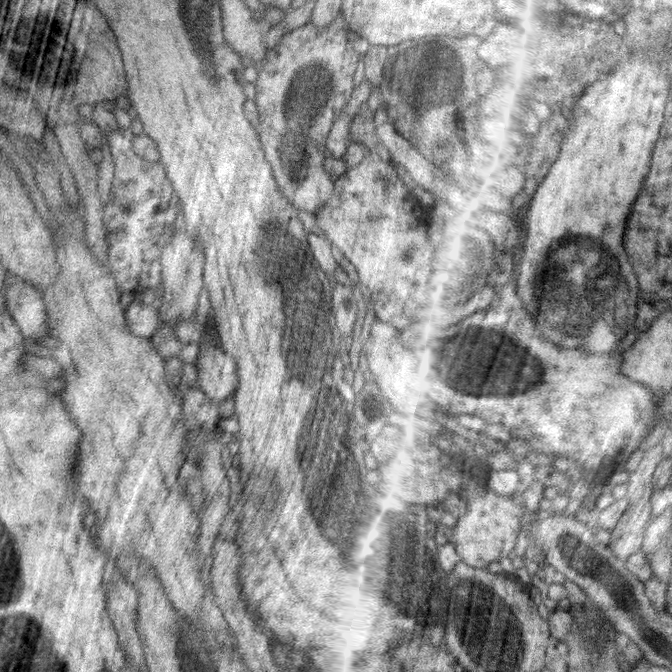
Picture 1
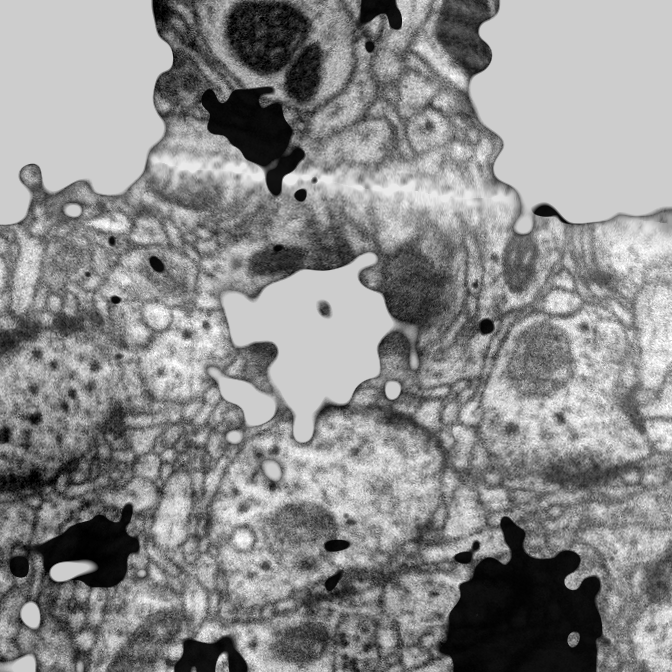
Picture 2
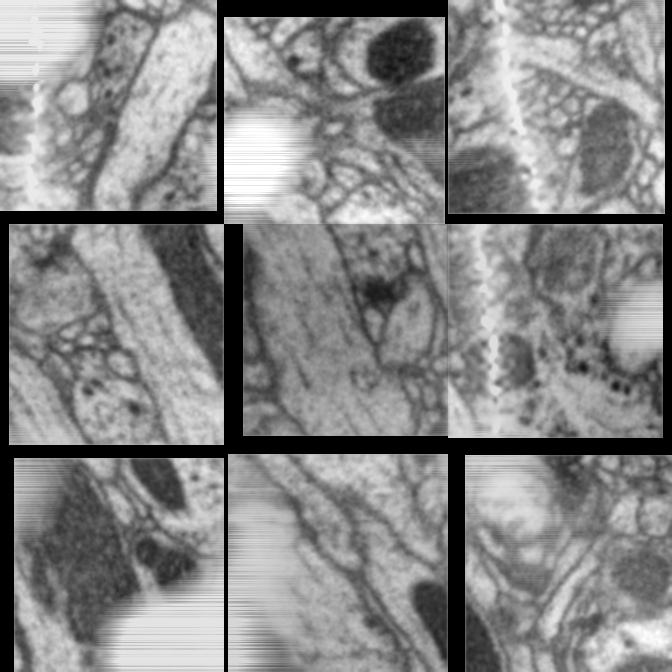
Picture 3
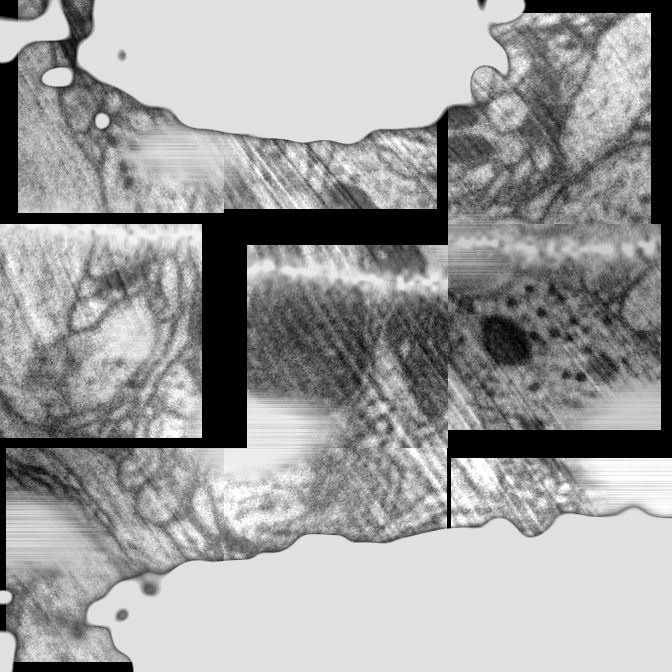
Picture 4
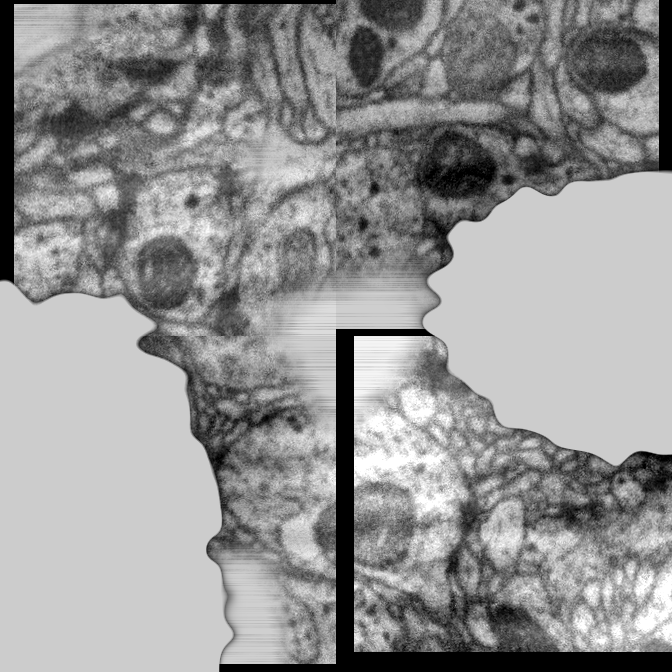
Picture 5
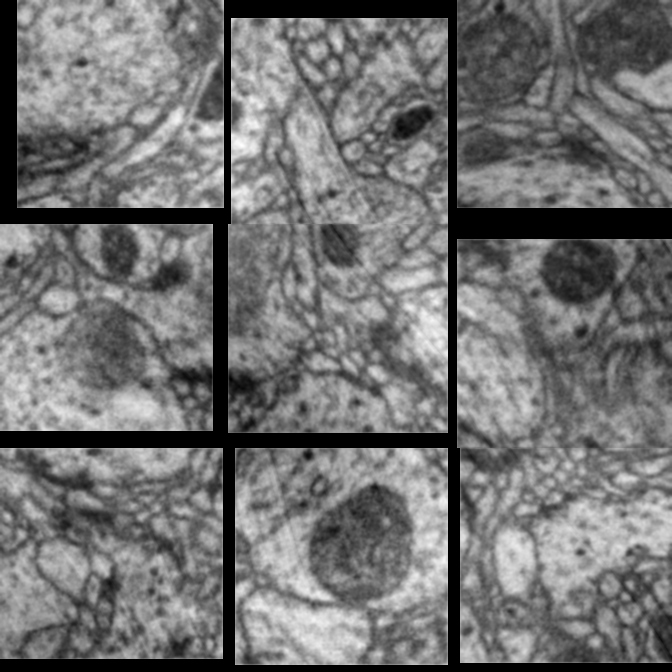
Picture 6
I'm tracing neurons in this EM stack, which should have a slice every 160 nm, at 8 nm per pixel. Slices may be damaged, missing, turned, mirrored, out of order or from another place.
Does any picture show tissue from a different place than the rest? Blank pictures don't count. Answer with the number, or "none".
none

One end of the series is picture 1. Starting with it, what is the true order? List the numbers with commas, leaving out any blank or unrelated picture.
1, 3, 4, 2, 5, 6

